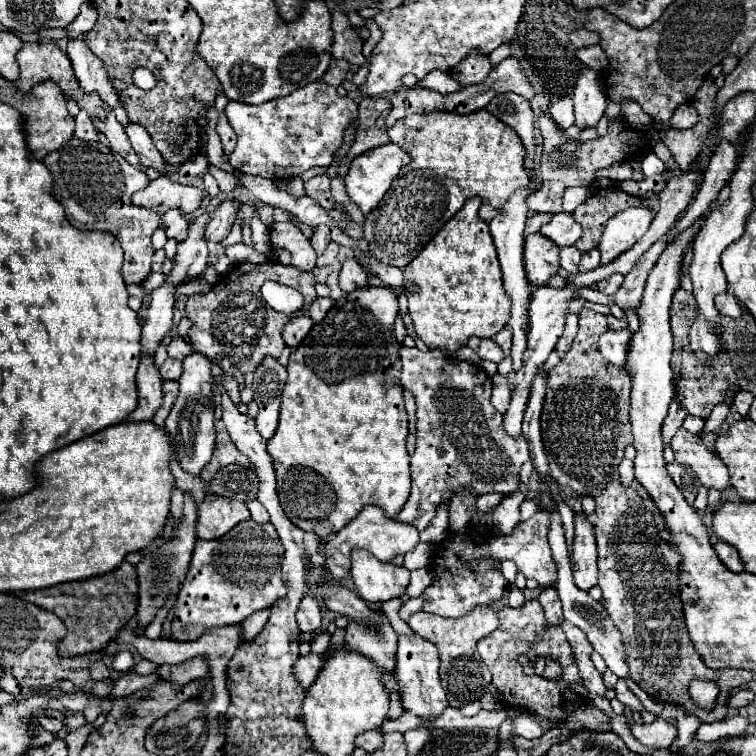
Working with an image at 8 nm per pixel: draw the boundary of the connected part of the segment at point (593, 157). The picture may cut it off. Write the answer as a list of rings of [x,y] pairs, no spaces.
[[[542,112],[538,118],[538,128],[544,138],[542,142],[542,158],[538,176],[542,176],[542,188],[528,196],[526,204],[532,212],[548,212],[556,214],[562,210],[562,194],[570,186],[592,186],[596,182],[596,172],[608,168],[616,162],[626,162],[634,158],[642,150],[642,132],[632,130],[622,118],[614,118],[608,122],[608,132],[596,140],[578,142],[568,140],[564,130],[552,120],[550,112]]]

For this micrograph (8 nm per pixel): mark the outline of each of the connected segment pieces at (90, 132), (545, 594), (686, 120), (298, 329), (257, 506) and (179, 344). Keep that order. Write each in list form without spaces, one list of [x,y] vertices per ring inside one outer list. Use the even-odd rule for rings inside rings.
[[[80,110],[80,114],[76,116],[76,128],[74,128],[74,136],[82,138],[82,140],[98,140],[100,132],[96,130],[92,118],[88,116],[86,110]]]
[[[552,586],[542,588],[542,592],[538,596],[538,602],[542,604],[542,608],[546,612],[546,620],[550,624],[560,624],[562,622],[562,606],[560,606],[560,598],[556,594],[556,588],[552,588]]]
[[[682,104],[674,110],[674,114],[670,118],[670,124],[674,128],[692,128],[696,124],[696,120],[698,120],[696,108],[692,104]]]
[[[304,314],[294,316],[294,318],[284,326],[284,332],[282,332],[284,342],[286,342],[290,348],[296,348],[298,342],[302,342],[302,338],[310,332],[312,326],[314,326],[314,322],[312,322],[310,316],[304,316]]]
[[[254,500],[254,502],[246,502],[246,506],[248,506],[248,510],[250,510],[254,522],[260,522],[260,524],[270,522],[270,516],[266,514],[266,508],[264,508],[258,500]]]
[[[174,336],[172,342],[168,344],[168,356],[170,356],[170,358],[184,360],[190,352],[192,352],[192,346],[190,346],[184,338],[180,338],[180,336]]]

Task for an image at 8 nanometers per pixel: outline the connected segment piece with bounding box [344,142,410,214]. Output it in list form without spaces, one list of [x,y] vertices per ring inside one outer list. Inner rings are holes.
[[[388,142],[384,146],[378,146],[378,148],[372,148],[360,156],[356,156],[350,164],[350,170],[346,174],[346,180],[344,180],[344,186],[346,186],[346,192],[348,196],[352,198],[352,202],[358,204],[360,212],[362,214],[368,214],[370,210],[374,210],[378,206],[378,202],[384,198],[386,190],[390,188],[394,176],[400,172],[402,166],[406,166],[410,162],[410,156],[396,144]]]

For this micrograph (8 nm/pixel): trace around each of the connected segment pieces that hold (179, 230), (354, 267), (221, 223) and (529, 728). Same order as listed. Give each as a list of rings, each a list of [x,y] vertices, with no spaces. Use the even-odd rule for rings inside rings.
[[[172,208],[172,210],[166,210],[164,216],[162,216],[162,222],[160,222],[164,228],[166,228],[166,234],[168,238],[176,238],[178,242],[186,240],[186,234],[188,234],[188,218],[178,210],[178,208]]]
[[[356,258],[346,260],[340,270],[340,288],[348,294],[348,292],[362,288],[362,286],[368,286],[366,270],[362,270],[362,264],[358,264]]]
[[[230,198],[230,200],[224,200],[216,210],[214,210],[214,216],[212,220],[208,222],[206,226],[206,236],[208,240],[212,242],[222,242],[228,234],[230,234],[230,228],[234,224],[234,214],[238,210],[240,202],[238,198]]]
[[[526,712],[514,716],[512,724],[514,724],[514,734],[528,740],[540,738],[550,728],[550,722],[546,722],[544,718],[534,718],[532,714],[526,714]]]

